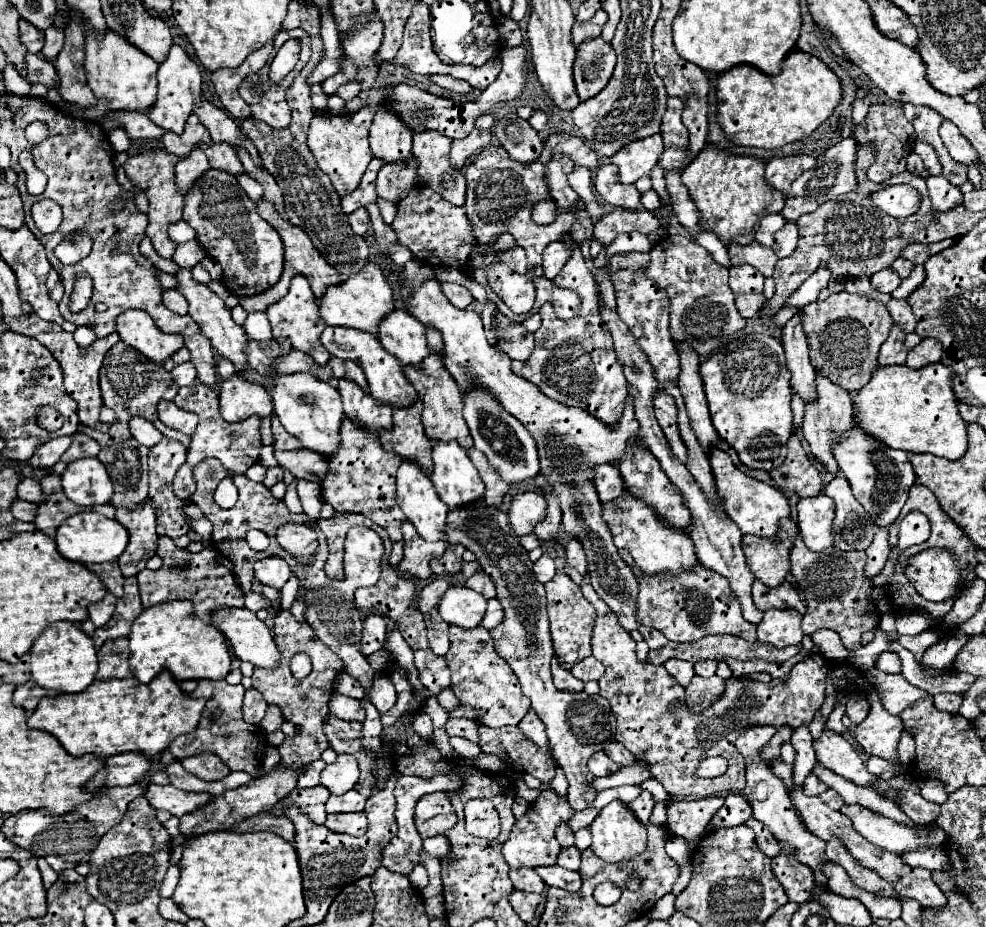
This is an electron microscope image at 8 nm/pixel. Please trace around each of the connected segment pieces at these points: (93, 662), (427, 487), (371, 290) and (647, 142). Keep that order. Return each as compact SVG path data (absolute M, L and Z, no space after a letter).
M57 621L39 635L29 653L29 663L33 681L45 689L55 689L59 693L85 691L97 675L97 653L93 639L69 621Z
M403 459L401 465L399 465L399 471L397 471L397 505L401 507L405 517L415 525L417 533L425 541L439 541L439 539L447 541L447 537L445 537L445 517L447 517L449 507L437 497L435 485L427 477L427 473L423 473L423 469L411 459Z
M367 261L365 267L359 273L351 275L349 279L345 279L337 285L329 285L323 293L323 297L319 299L319 315L323 317L323 321L327 325L353 327L353 329L361 329L361 331L369 331L369 333L377 333L377 321L385 313L389 313L389 309L395 309L393 289L389 287L385 275L373 261Z
M651 135L645 139L633 141L627 147L623 147L621 151L617 151L611 157L611 163L615 163L619 167L621 183L631 185L639 177L649 175L653 171L653 167L659 163L663 149L665 149L663 139L659 135Z

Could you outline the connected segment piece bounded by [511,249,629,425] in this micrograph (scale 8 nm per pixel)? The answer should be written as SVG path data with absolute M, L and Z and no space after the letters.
M575 249L553 279L559 287L575 289L581 295L581 313L573 321L561 321L553 313L553 305L545 303L539 313L543 317L543 325L535 331L535 351L527 361L513 361L511 369L519 377L535 383L547 397L555 401L563 401L565 405L585 407L585 411L593 411L593 415L601 417L605 423L617 421L623 409L623 401L627 397L627 379L623 375L623 365L617 359L613 349L613 339L609 337L609 329L605 329L601 319L601 305L597 293L597 281L587 269L583 255Z

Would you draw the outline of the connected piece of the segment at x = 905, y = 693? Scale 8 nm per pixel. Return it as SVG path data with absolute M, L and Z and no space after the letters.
M875 667L865 671L865 675L869 677L869 681L873 681L873 685L877 685L877 691L881 693L883 707L891 715L901 715L913 703L929 697L927 691L913 687L903 675L889 675Z

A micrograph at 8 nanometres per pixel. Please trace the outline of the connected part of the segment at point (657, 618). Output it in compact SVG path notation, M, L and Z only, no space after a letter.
M619 551L619 555L633 569L635 579L639 583L635 617L641 625L651 625L657 631L665 633L669 641L677 643L689 643L705 635L717 633L733 633L747 641L757 639L755 625L743 619L739 599L729 589L729 581L719 573L701 567L697 569L697 573L689 573L689 577L677 577L677 581L669 581L669 577L645 577L639 569L635 569L629 551Z

